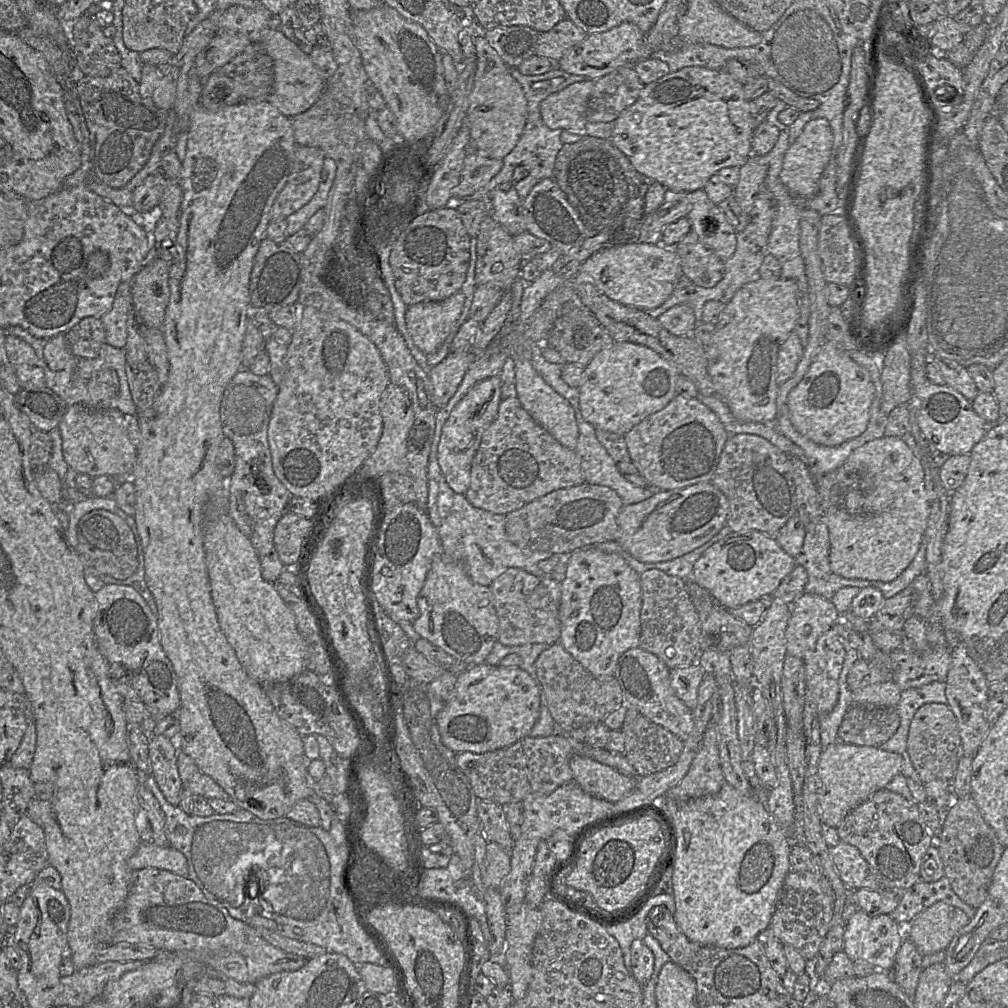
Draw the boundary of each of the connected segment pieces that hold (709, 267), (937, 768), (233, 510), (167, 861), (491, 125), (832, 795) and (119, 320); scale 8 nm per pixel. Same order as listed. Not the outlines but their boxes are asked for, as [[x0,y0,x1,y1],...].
[[674,230,726,288],[907,703,962,783],[220,369,294,583],[128,841,188,878],[466,35,528,159],[818,741,903,828],[101,282,131,349]]

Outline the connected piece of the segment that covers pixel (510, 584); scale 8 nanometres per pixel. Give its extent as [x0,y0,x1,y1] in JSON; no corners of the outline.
[489,568,561,646]

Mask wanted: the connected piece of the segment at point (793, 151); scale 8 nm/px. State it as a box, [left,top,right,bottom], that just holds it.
[780,118,833,200]

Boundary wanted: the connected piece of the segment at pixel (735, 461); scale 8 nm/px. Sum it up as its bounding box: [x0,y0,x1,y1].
[711,433,797,536]

